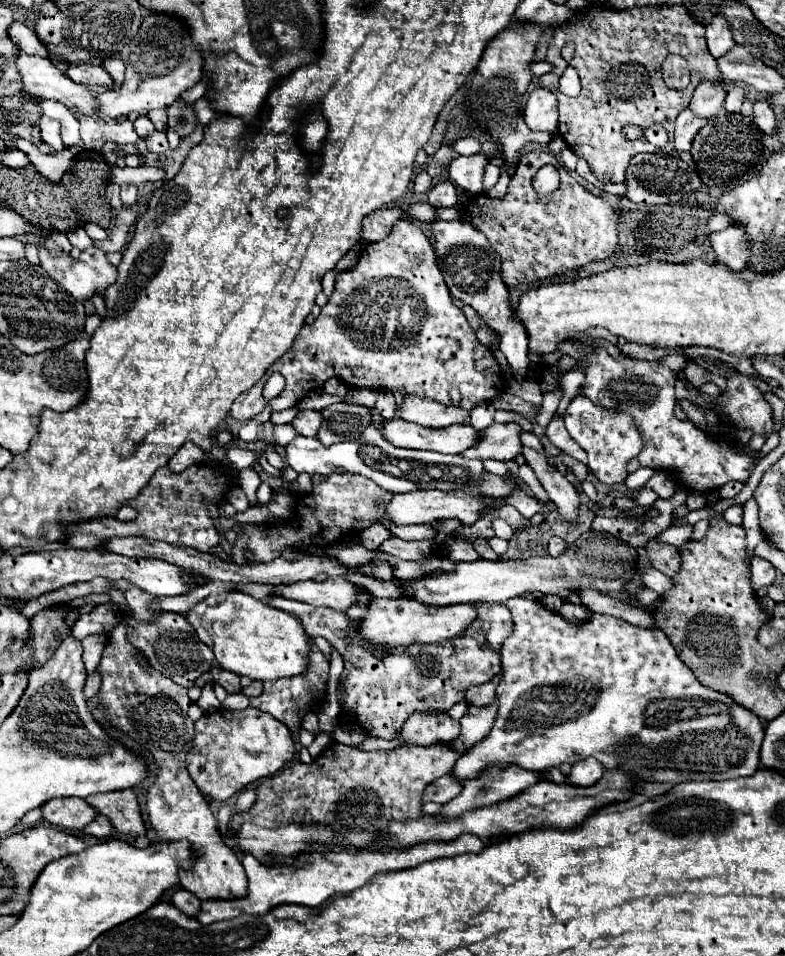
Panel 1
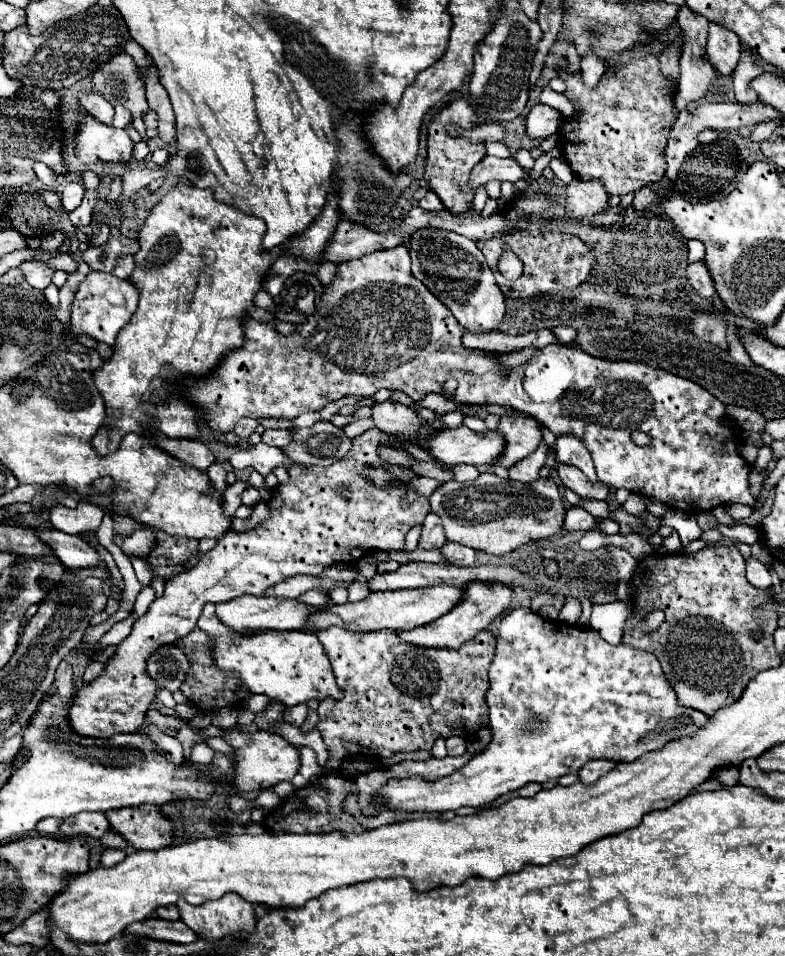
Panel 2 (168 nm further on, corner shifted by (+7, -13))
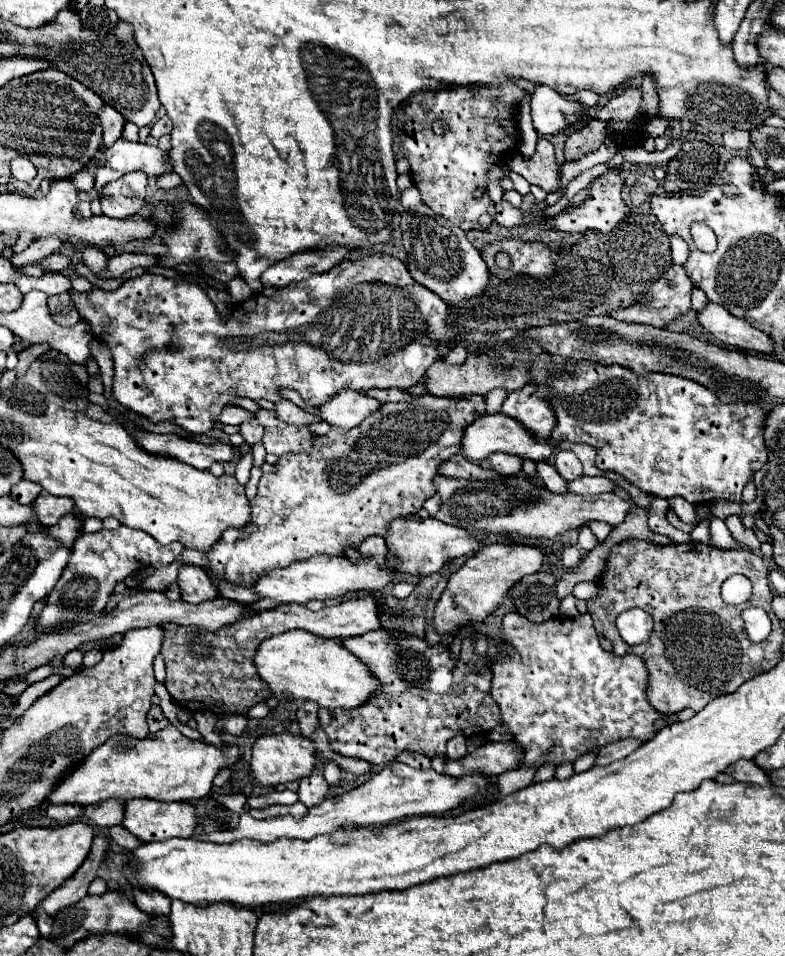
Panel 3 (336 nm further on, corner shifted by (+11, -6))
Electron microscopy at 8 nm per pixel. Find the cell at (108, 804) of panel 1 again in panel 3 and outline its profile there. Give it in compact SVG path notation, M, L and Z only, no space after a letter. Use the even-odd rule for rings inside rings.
M128 800L122 826L142 842L190 838L196 828L196 808L190 802L162 804L158 800Z

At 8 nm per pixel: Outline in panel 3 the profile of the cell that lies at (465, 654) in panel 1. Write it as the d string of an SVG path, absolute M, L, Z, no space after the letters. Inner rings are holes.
M386 630L346 638L342 644L368 664L384 692L352 710L320 708L320 726L328 734L334 752L372 764L388 764L402 750L420 752L428 758L446 756L446 742L452 736L486 734L500 724L500 708L496 708L490 694L492 674L484 668L488 648L484 636L480 636L478 642L464 640L460 660L452 660L448 648L442 644L428 648L426 642L416 636L394 638ZM476 666L482 674L474 672Z

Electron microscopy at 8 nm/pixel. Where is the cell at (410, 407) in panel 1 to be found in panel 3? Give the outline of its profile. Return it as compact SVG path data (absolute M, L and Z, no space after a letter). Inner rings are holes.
M344 390L336 394L330 402L322 404L318 416L330 426L338 428L354 428L358 426L370 412L378 410L380 402L368 396L362 396L356 390Z

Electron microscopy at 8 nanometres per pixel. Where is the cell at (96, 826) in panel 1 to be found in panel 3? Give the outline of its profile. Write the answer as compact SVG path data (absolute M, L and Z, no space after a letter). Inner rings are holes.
M112 826L112 828L108 830L108 834L110 834L110 838L112 838L118 846L122 846L124 850L136 850L136 848L142 844L142 840L138 840L136 836L132 836L124 826Z

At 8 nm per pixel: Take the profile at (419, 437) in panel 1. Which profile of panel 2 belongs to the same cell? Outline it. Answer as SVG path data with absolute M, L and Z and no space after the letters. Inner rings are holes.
M456 427L450 431L436 431L426 451L444 465L486 465L504 451L504 437L498 431L476 433L468 427Z

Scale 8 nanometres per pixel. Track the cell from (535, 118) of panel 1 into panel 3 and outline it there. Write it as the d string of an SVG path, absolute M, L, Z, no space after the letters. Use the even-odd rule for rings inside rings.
M538 86L530 98L532 124L540 136L554 136L582 118L582 106L568 102L550 86Z

